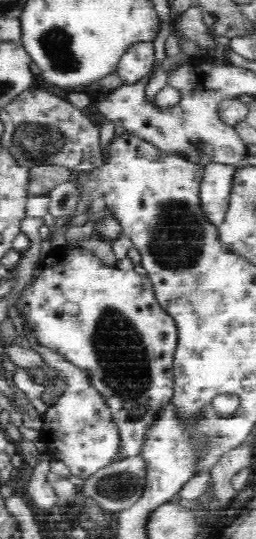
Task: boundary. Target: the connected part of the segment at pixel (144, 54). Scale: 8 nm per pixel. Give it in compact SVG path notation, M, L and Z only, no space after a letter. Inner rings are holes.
M153 42L136 43L118 59L114 71L123 84L132 84L149 73L155 61Z

